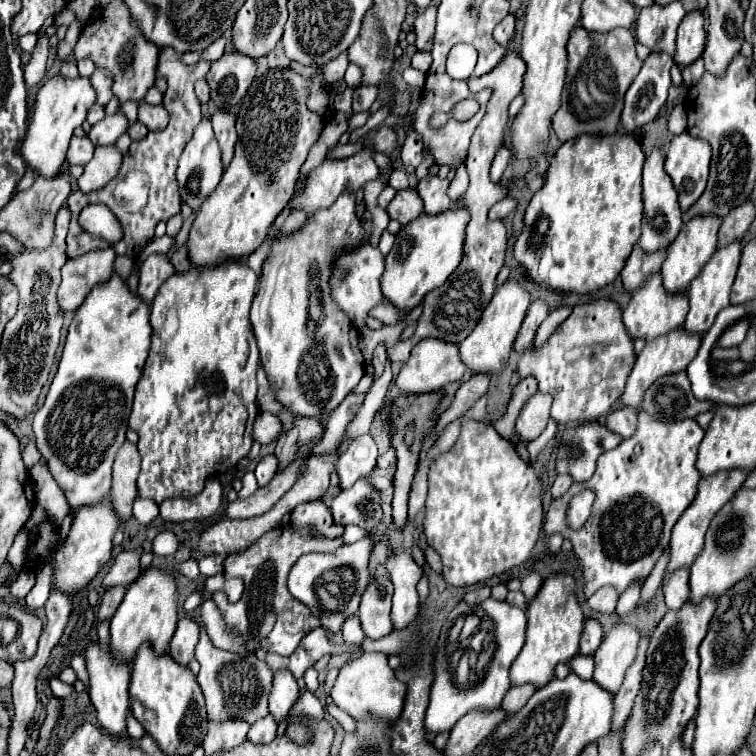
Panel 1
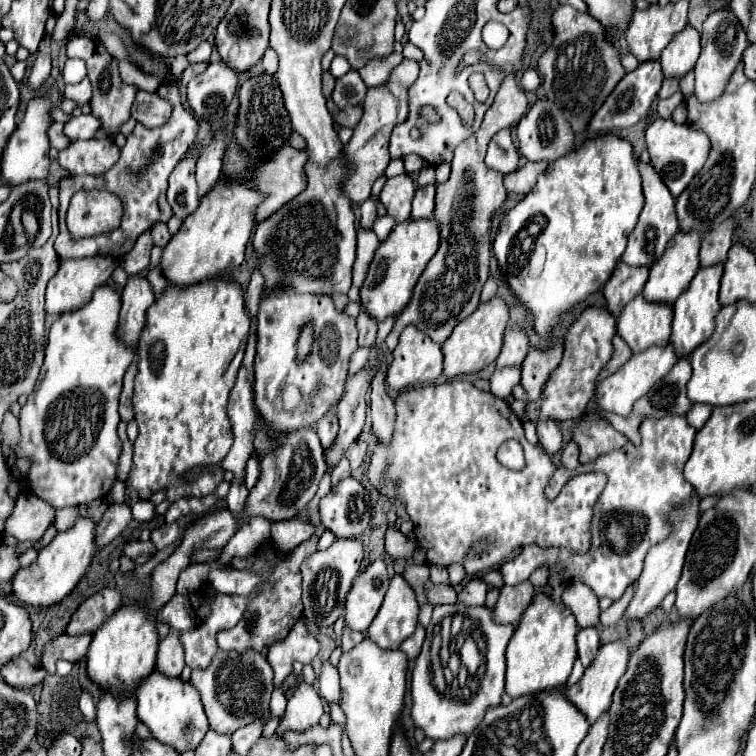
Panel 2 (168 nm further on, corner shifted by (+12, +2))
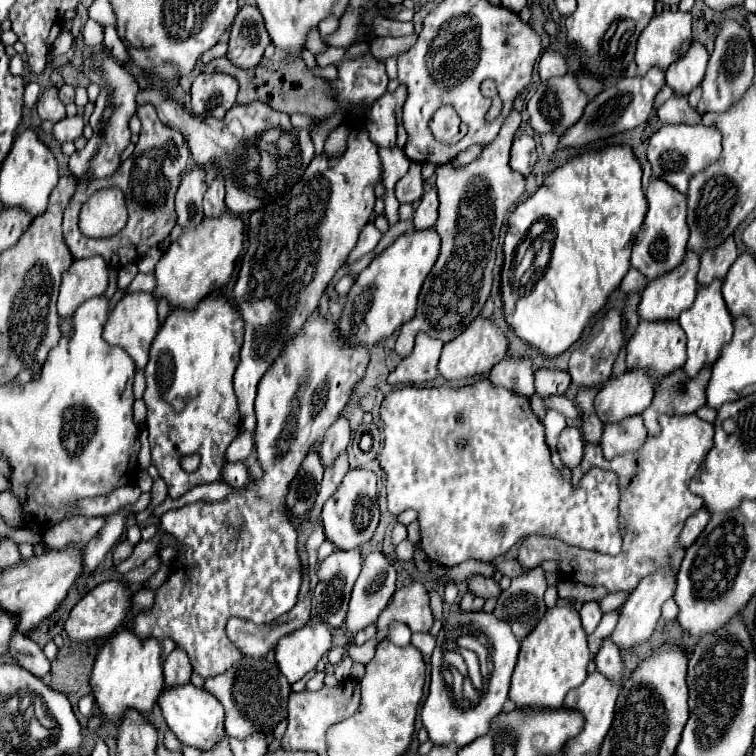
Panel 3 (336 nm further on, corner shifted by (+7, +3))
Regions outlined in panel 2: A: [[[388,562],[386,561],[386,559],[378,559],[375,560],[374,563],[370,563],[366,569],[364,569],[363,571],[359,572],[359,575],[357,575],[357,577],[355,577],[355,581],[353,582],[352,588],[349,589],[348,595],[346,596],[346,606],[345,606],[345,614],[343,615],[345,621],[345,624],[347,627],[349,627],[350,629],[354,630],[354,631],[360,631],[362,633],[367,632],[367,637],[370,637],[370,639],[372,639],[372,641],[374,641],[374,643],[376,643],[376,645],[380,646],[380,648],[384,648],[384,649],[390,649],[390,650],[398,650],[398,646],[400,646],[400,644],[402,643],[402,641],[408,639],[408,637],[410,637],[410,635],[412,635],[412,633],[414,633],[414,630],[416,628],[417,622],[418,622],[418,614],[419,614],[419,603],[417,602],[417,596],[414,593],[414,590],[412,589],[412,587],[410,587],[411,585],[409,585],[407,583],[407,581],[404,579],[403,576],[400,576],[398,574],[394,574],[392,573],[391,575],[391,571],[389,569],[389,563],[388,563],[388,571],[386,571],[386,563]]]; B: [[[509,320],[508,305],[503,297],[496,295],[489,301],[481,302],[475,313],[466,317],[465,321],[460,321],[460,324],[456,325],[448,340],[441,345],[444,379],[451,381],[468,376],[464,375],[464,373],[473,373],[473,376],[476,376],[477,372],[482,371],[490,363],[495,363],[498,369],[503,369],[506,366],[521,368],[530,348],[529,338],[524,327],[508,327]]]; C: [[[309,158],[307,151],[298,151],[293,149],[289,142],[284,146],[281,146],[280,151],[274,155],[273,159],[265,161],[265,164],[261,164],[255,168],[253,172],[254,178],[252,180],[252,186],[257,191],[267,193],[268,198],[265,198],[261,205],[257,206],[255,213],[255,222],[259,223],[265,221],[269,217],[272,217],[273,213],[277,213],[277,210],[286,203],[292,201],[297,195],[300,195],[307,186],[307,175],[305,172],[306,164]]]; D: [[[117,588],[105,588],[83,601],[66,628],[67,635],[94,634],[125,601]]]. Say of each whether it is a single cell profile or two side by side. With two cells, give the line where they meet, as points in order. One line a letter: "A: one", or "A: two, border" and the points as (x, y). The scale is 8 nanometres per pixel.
A: two, border (390, 574), (382, 602), (367, 627), (367, 631)
B: two, border (508, 327), (504, 331), (501, 348), (495, 362)
C: one
D: one

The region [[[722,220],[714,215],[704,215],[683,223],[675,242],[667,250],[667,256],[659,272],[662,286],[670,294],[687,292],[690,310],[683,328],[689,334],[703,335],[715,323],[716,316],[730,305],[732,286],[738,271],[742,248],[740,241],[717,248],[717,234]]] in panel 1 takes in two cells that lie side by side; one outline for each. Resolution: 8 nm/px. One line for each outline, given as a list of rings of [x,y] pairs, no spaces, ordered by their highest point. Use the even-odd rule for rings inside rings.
[[[714,215],[699,216],[691,219],[691,222],[683,223],[678,237],[667,250],[666,259],[659,272],[662,277],[662,286],[666,292],[670,294],[687,292],[692,279],[700,274],[704,265],[717,251],[717,234],[721,224],[722,220]]]
[[[740,241],[730,243],[726,247],[717,248],[712,258],[704,265],[700,274],[692,279],[687,289],[690,310],[687,313],[683,328],[689,334],[703,335],[715,323],[716,316],[730,305],[732,286],[738,271],[743,245]]]

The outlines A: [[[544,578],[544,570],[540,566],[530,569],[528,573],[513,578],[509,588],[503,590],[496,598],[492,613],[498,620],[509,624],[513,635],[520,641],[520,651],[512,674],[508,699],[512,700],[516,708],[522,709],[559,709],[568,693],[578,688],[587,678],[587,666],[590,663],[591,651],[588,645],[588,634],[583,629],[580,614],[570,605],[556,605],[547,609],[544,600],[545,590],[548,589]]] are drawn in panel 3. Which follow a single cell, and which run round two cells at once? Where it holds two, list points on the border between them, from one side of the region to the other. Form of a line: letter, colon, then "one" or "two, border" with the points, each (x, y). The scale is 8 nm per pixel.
A: two, border (547, 609), (536, 626), (520, 641)

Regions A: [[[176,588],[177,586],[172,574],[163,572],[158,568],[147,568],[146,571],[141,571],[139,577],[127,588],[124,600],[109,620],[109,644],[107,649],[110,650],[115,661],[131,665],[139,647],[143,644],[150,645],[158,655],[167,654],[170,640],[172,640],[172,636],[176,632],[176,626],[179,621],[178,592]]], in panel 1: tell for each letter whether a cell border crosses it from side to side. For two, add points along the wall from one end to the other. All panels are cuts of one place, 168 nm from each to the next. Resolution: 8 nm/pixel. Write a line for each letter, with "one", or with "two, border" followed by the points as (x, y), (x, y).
A: one

